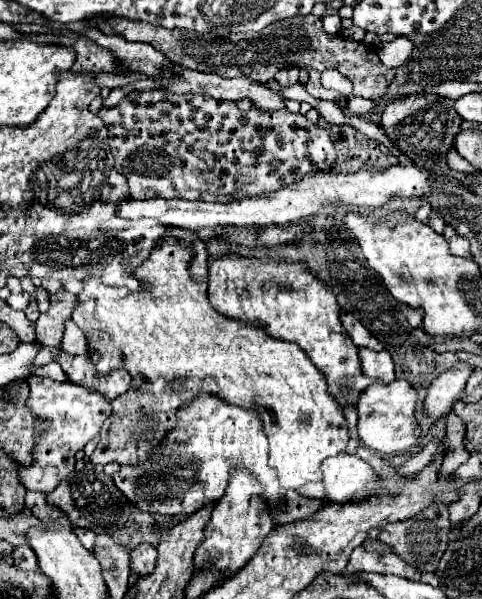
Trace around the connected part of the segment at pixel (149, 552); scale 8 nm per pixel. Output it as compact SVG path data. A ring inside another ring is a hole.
M142 543L138 545L134 551L132 551L132 561L130 561L130 571L138 577L144 577L146 573L150 573L156 565L156 559L158 559L158 553L156 553L156 547L154 545L148 545L148 543Z

